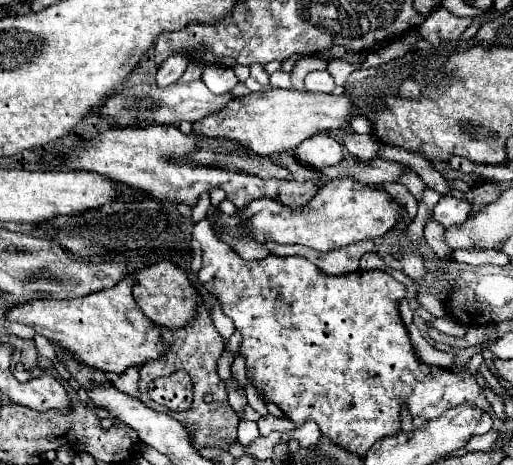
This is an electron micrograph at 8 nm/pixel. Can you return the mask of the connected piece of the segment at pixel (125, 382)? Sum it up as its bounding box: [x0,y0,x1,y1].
[111,368,139,396]

